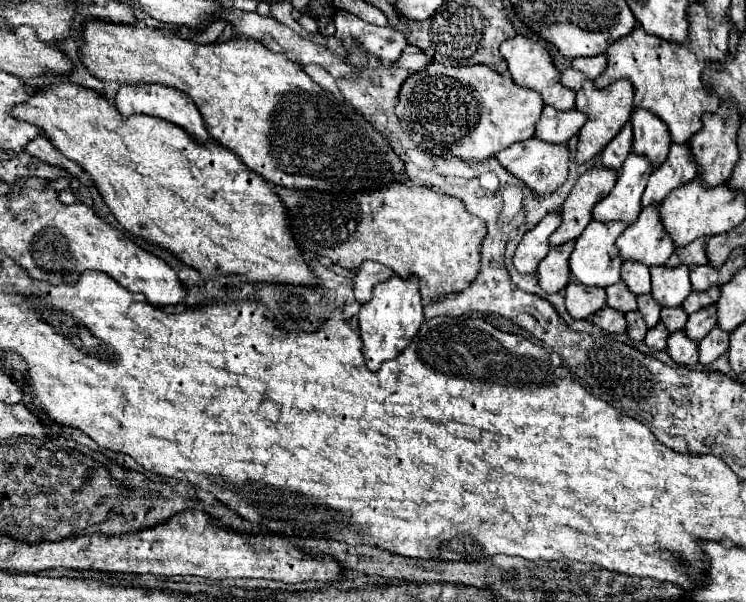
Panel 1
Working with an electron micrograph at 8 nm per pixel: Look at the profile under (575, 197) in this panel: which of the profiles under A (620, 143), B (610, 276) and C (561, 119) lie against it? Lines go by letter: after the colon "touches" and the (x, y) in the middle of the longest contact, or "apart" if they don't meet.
A: touches (609, 168)
B: touches (582, 231)
C: apart

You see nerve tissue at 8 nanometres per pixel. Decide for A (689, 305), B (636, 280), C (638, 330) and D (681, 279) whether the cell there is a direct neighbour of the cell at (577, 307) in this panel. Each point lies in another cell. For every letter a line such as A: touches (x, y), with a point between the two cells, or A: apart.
A: apart
B: apart
C: apart
D: apart

